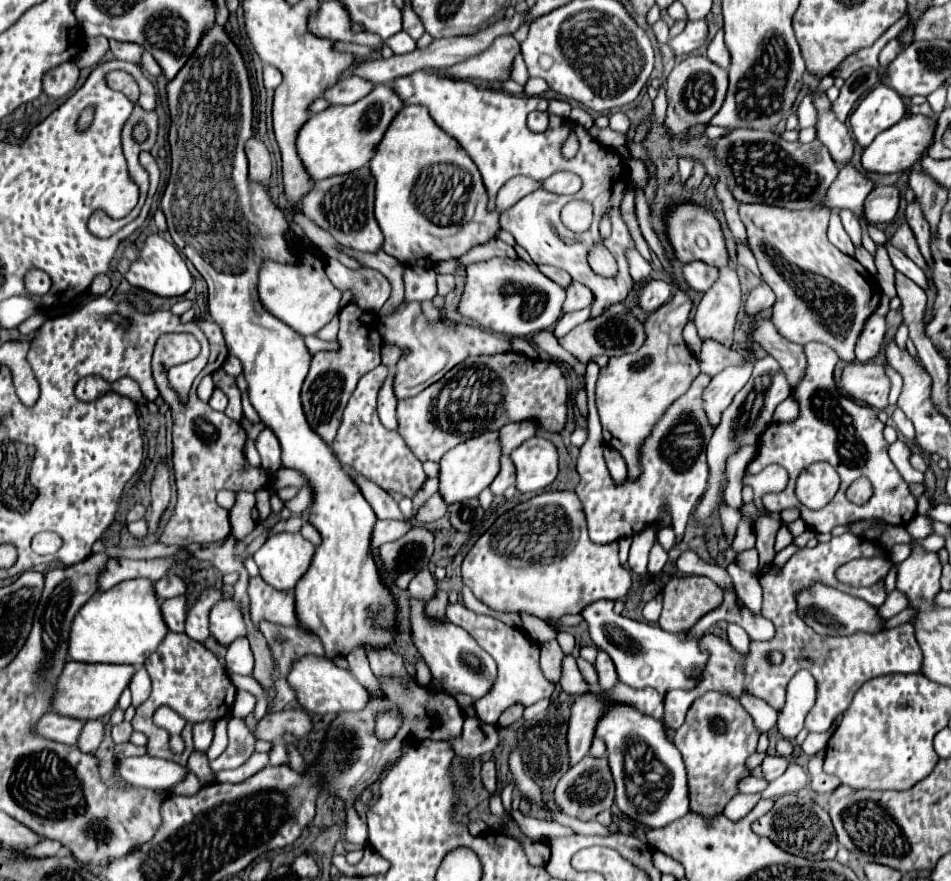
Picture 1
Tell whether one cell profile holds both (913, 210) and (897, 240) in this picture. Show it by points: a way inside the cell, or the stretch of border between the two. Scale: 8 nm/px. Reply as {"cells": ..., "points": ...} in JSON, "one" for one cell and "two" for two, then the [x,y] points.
{"cells":"two","points":[[906,223],[910,226],[916,238],[916,243],[919,245],[920,253],[923,254],[929,268]]}

